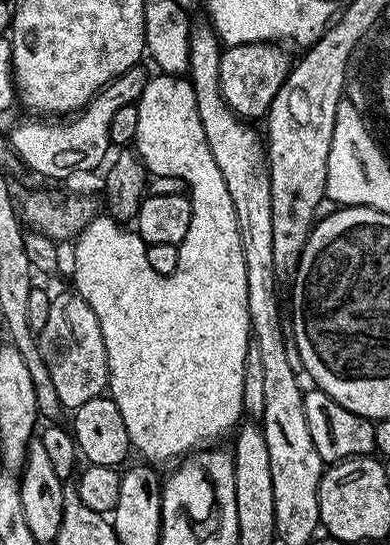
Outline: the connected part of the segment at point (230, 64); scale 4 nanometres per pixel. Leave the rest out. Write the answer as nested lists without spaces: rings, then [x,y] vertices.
[[[247,42],[230,44],[222,51],[221,93],[238,116],[257,122],[260,116],[262,119],[268,113],[275,94],[279,94],[279,86],[283,86],[289,76],[291,59],[284,50],[277,42]]]

